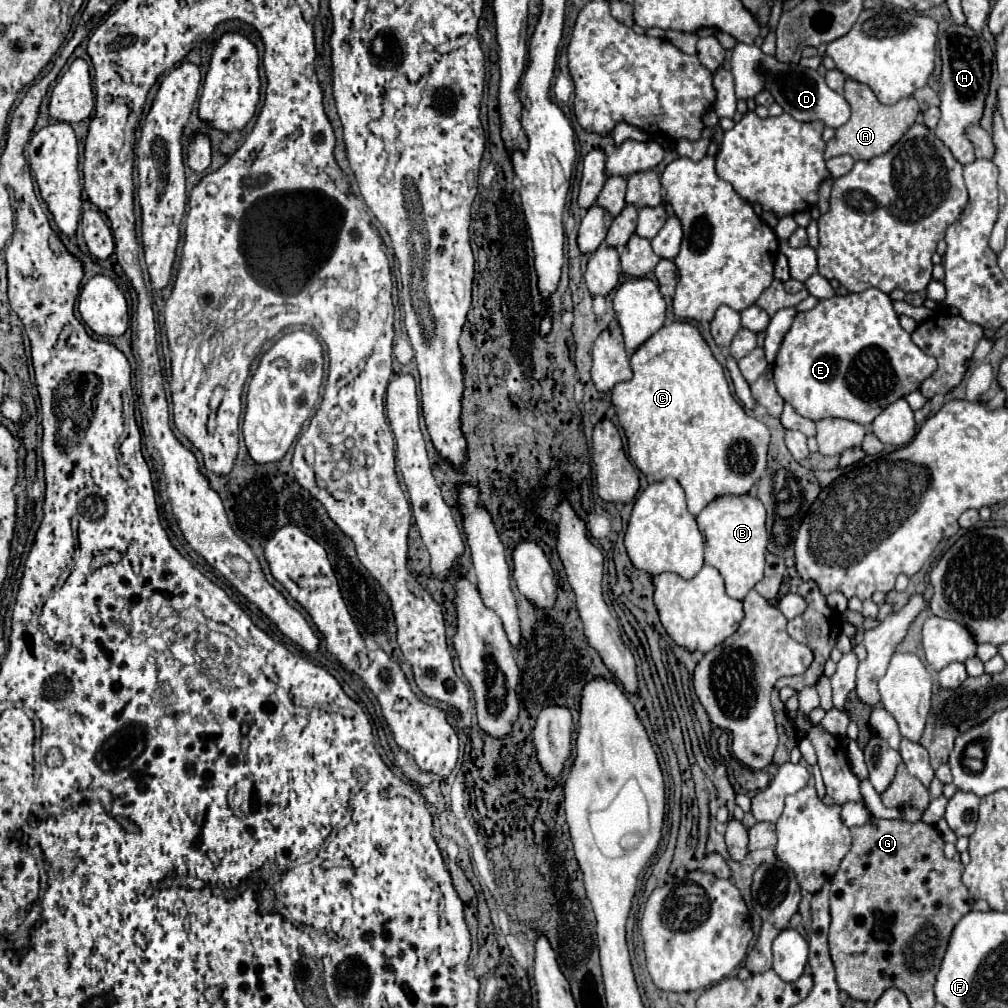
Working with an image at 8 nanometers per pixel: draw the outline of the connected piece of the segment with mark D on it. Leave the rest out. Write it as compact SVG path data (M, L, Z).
M736 43L732 49L732 75L738 99L752 99L762 89L770 89L776 103L780 103L782 109L796 121L824 121L828 127L838 129L850 119L848 101L840 93L832 91L818 71L806 69L802 65L780 63L776 57L764 55L758 45Z

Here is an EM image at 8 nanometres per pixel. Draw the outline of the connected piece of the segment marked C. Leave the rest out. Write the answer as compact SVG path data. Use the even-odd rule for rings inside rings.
M688 321L664 325L632 353L630 365L634 377L612 387L612 405L616 407L618 421L628 439L630 461L644 475L656 481L662 481L664 477L678 479L692 515L698 515L718 495L748 493L756 479L760 479L766 471L770 431L762 421L750 417L736 401L724 377L722 365L714 359L700 331Z

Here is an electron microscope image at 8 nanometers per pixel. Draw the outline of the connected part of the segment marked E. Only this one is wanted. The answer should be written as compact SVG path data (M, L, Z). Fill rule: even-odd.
M866 289L846 297L822 299L810 311L798 313L774 363L774 383L780 397L790 403L802 417L820 421L826 417L842 417L860 425L870 425L876 415L896 399L916 391L924 379L936 371L936 359L916 347L892 309L892 299L878 291Z

